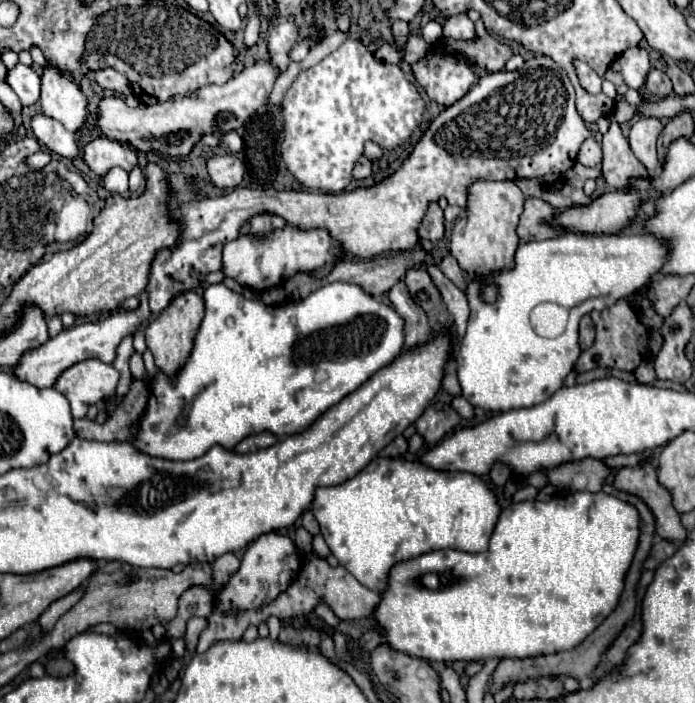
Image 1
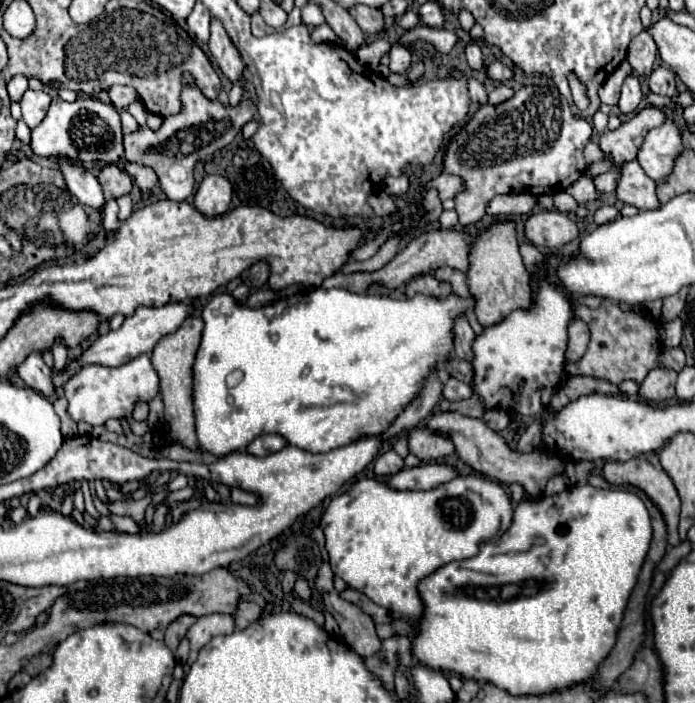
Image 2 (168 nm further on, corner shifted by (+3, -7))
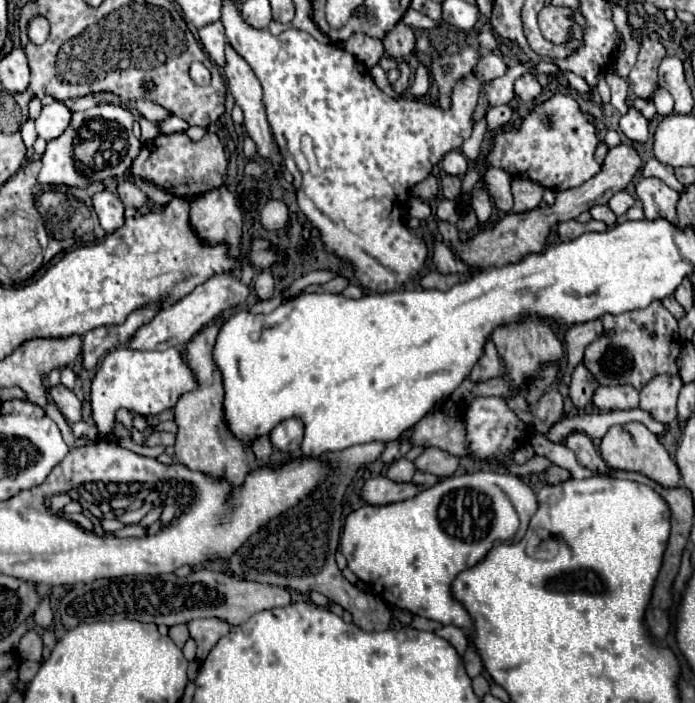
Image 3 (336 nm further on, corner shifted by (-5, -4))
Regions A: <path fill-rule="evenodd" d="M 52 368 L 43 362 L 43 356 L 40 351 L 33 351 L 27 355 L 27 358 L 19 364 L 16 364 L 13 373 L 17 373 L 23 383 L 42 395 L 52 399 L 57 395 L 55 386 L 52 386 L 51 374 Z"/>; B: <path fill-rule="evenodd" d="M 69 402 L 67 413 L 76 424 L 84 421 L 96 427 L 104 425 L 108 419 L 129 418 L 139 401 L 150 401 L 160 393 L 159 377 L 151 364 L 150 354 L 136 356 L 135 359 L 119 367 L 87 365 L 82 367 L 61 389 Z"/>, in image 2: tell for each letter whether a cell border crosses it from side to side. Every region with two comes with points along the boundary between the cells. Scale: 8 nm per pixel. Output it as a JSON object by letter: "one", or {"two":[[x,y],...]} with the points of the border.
{"A":"one","B":"one"}

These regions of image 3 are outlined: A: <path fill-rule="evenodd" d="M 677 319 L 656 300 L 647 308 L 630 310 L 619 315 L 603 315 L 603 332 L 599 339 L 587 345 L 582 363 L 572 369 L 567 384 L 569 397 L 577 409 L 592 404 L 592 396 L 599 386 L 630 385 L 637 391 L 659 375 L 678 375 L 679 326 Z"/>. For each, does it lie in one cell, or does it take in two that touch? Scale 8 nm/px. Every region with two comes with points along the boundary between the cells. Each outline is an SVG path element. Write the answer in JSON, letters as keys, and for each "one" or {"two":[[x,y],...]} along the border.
{"A":{"two":[[583,362],[586,369],[600,385]]}}

